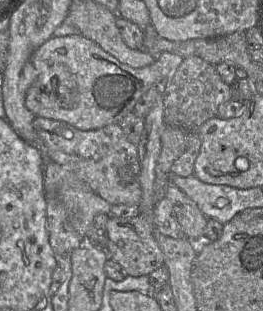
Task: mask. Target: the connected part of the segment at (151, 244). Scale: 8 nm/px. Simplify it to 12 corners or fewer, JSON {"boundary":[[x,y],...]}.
{"boundary":[[154,210],[110,217],[106,252],[127,276],[164,264]]}

